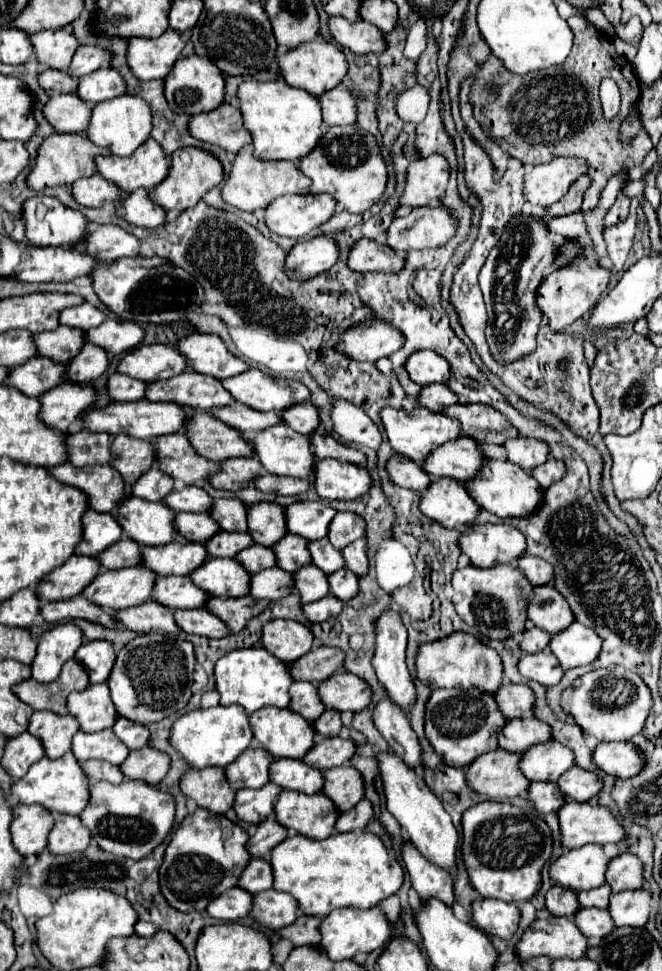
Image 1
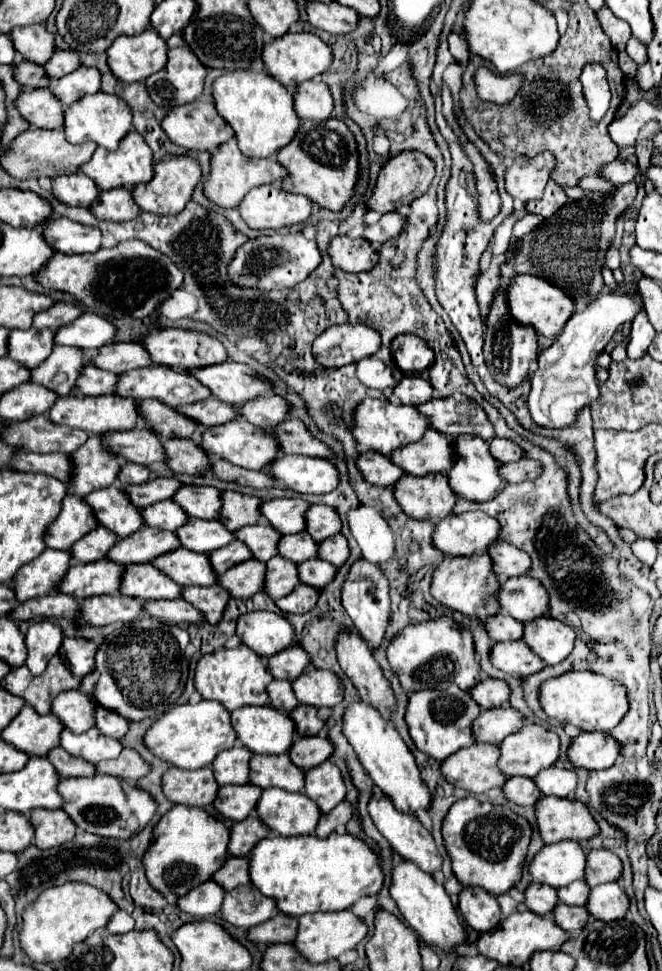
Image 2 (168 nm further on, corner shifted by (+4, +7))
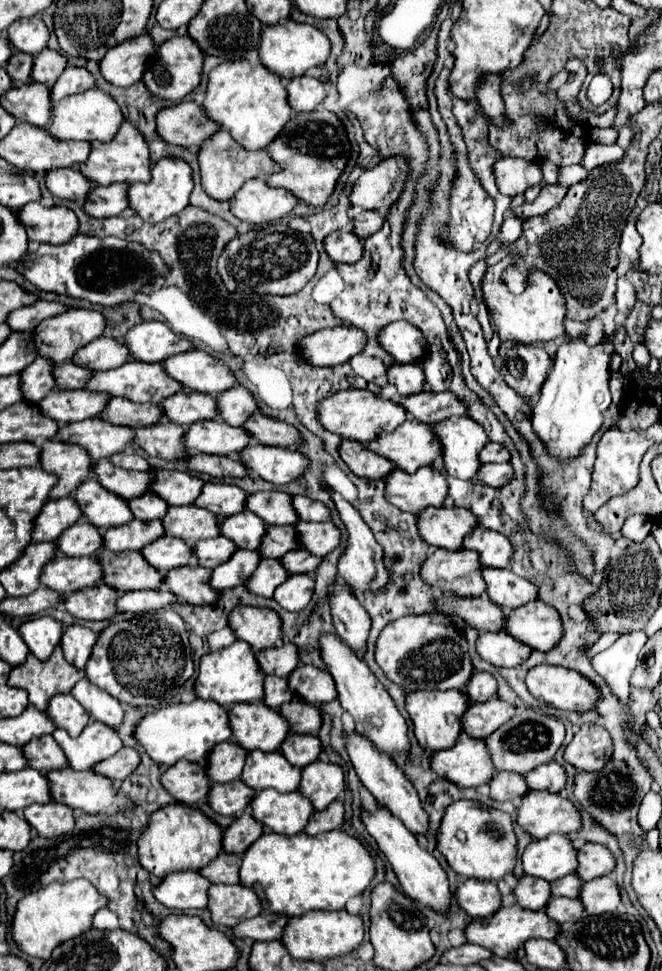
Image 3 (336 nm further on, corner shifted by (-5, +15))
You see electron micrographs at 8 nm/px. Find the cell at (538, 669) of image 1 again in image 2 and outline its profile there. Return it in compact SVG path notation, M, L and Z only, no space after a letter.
M524 640L514 642L498 642L492 646L492 664L498 670L516 674L516 676L532 676L540 672L546 664L540 656Z

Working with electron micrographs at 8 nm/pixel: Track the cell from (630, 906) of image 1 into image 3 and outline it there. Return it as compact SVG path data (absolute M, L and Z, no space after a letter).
M601 876L595 880L583 882L579 898L581 898L581 904L587 914L615 912L621 902L619 888L611 876Z

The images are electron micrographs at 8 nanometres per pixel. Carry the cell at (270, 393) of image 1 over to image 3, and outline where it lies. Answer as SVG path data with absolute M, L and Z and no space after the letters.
M187 350L169 356L167 360L161 362L161 366L173 380L195 392L203 392L203 394L207 392L215 396L215 392L221 392L223 388L237 386L237 380L227 368L227 364L209 356L207 352Z

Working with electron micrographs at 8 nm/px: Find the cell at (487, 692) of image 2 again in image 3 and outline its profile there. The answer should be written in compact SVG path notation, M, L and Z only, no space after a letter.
M475 672L465 686L465 694L469 696L471 702L485 702L489 698L495 698L495 688L497 688L497 682L491 674Z

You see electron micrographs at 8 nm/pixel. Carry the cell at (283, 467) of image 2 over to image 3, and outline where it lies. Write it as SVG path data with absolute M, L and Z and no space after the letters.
M251 442L243 448L239 460L247 470L253 470L259 478L271 484L289 484L307 468L307 458L301 452L293 448L263 446L259 442Z

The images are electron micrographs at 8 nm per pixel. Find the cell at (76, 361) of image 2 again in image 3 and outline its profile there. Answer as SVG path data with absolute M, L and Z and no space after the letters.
M35 358L21 374L21 392L25 402L37 404L45 394L49 394L55 388L55 380L51 376L53 364L47 364L45 360Z

